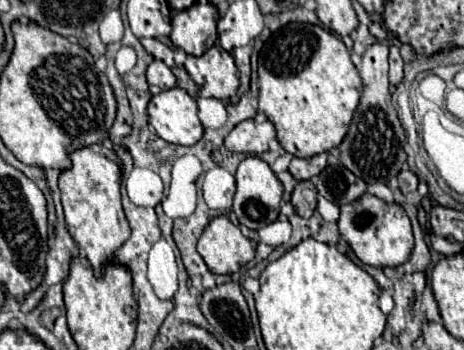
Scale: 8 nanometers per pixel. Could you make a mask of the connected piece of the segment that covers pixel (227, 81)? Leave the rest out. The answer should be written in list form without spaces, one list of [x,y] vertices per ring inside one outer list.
[[[219,44],[211,46],[203,56],[187,56],[185,70],[199,88],[199,96],[227,100],[239,88],[239,70],[229,52]]]

